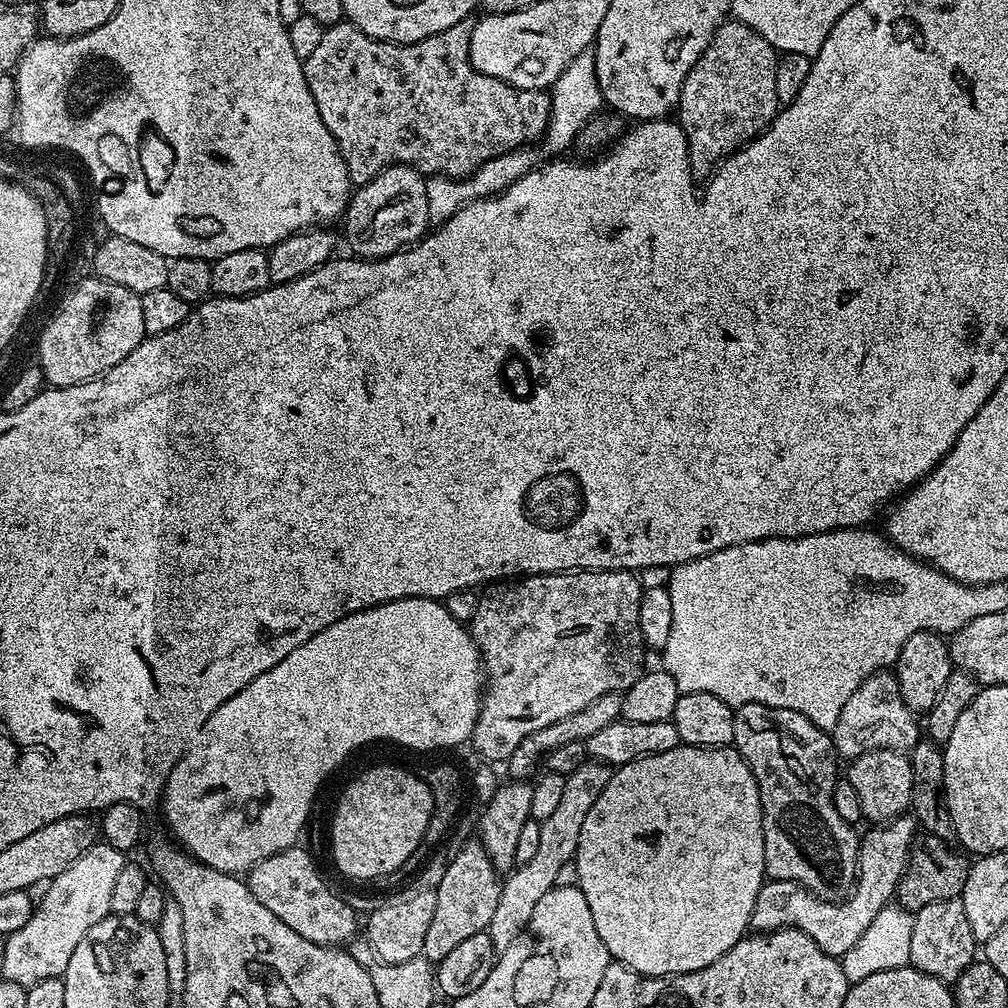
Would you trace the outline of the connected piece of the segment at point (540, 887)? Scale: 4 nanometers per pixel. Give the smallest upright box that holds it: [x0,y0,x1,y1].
[487,758,613,953]

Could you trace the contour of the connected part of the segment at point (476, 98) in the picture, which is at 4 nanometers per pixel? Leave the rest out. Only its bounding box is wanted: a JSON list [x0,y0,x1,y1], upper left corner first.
[302,19,551,185]

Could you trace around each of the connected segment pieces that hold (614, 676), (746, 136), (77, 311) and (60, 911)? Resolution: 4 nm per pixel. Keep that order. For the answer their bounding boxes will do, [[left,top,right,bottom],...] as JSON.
[[470,570,646,762],[678,19,782,177],[38,275,146,388],[3,842,125,986]]

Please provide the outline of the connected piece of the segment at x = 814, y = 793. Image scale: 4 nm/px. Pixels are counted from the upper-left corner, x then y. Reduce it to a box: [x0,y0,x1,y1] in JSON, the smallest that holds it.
[732,704,860,901]

